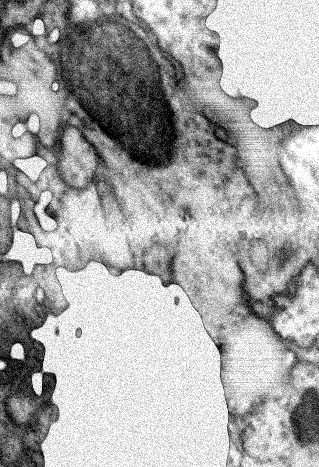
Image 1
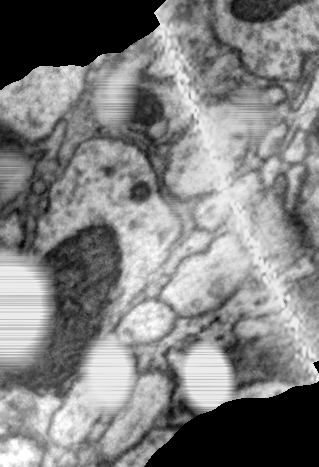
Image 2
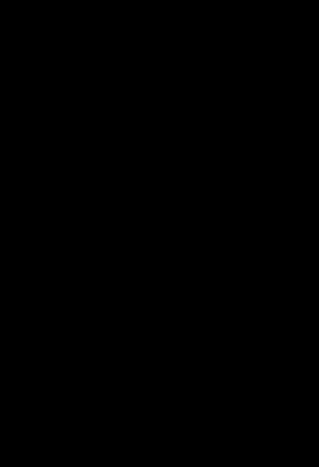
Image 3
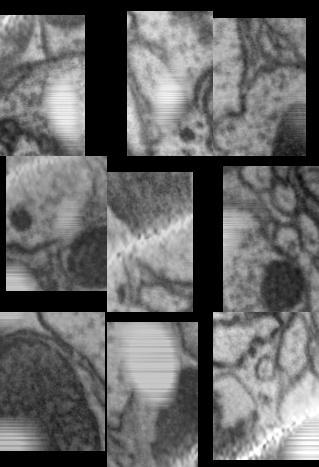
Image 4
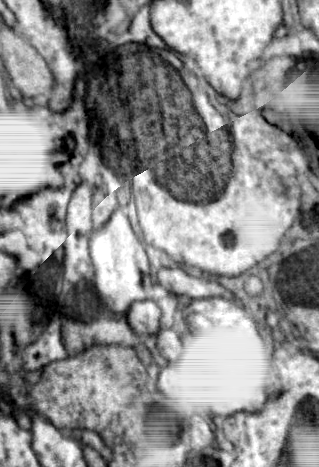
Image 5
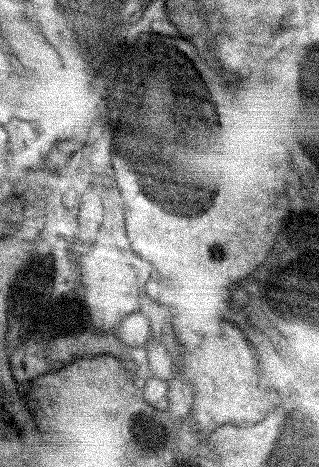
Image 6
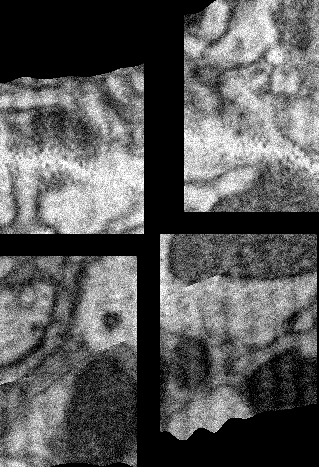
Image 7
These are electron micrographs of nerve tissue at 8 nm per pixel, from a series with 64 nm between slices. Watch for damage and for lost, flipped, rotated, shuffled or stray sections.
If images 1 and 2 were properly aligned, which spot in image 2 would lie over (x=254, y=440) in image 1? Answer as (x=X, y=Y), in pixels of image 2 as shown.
(x=308, y=34)

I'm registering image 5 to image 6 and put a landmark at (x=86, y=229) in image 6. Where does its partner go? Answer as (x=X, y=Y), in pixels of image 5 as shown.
(x=98, y=219)

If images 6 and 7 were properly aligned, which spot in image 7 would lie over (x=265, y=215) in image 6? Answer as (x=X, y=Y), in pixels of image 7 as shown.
(x=202, y=323)

